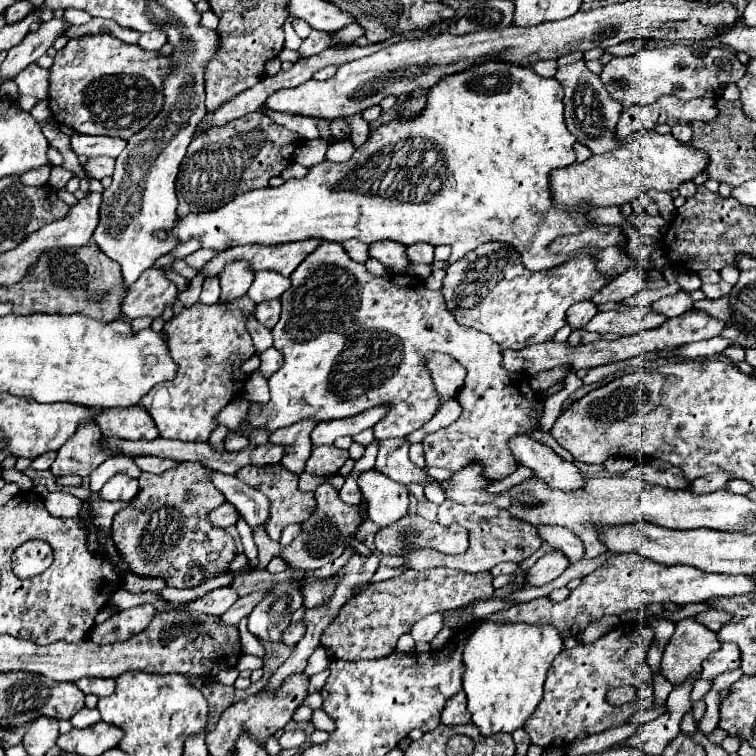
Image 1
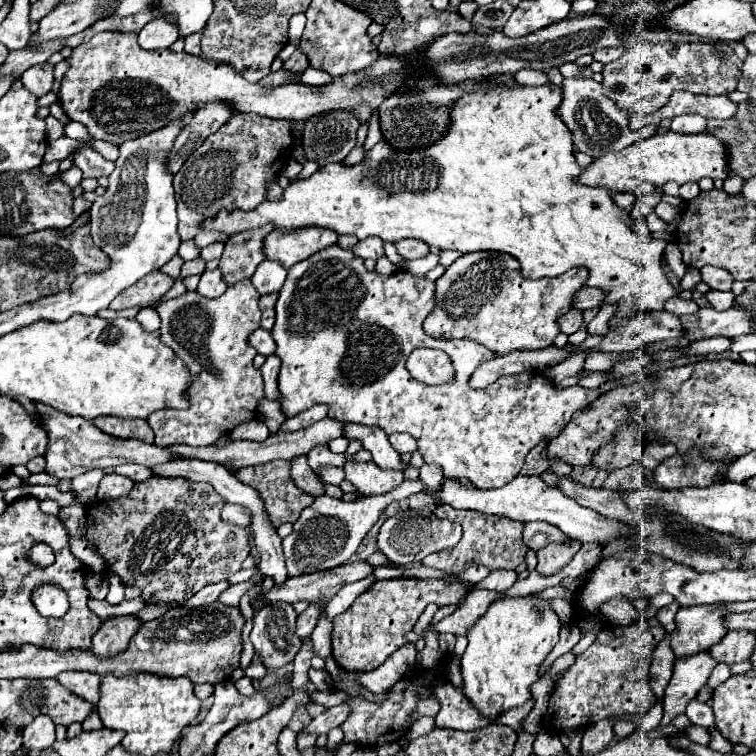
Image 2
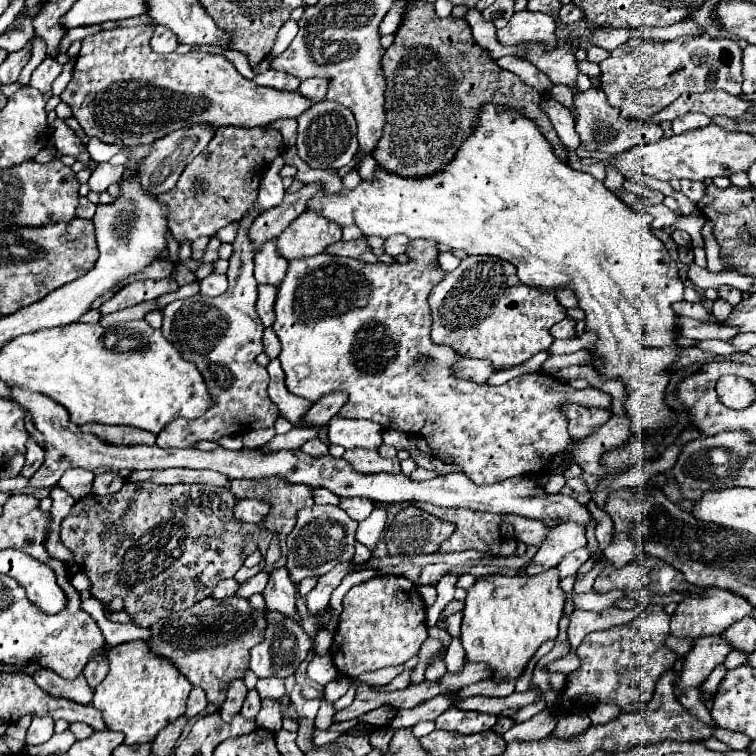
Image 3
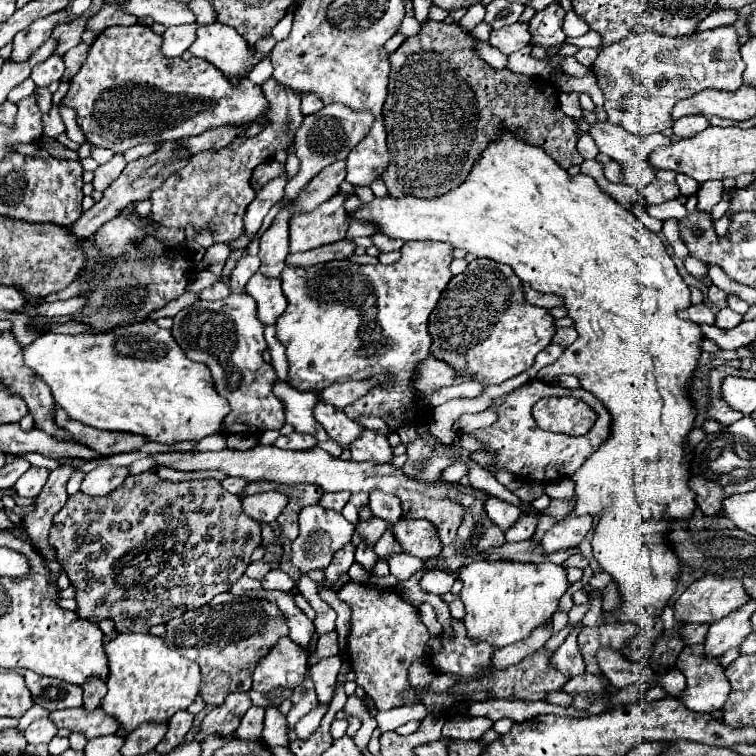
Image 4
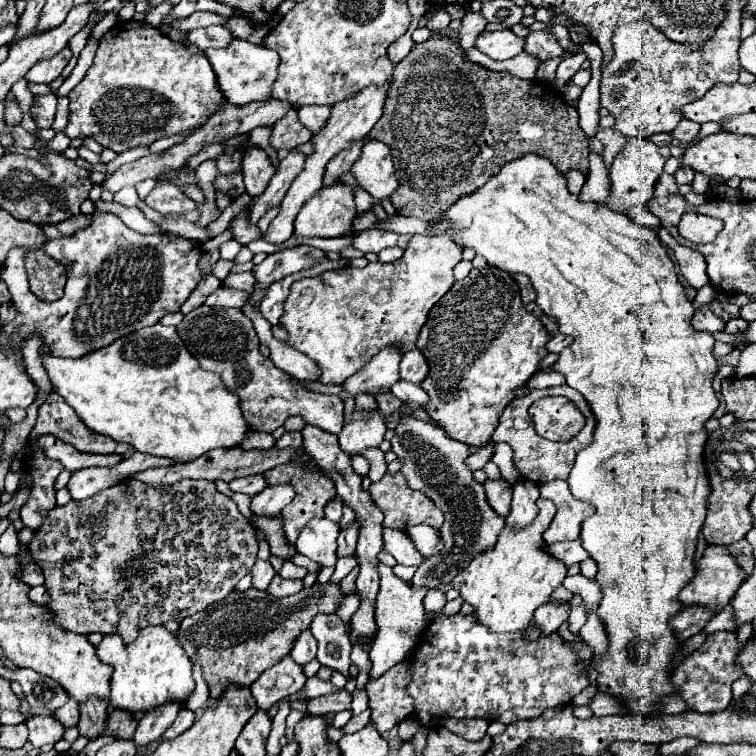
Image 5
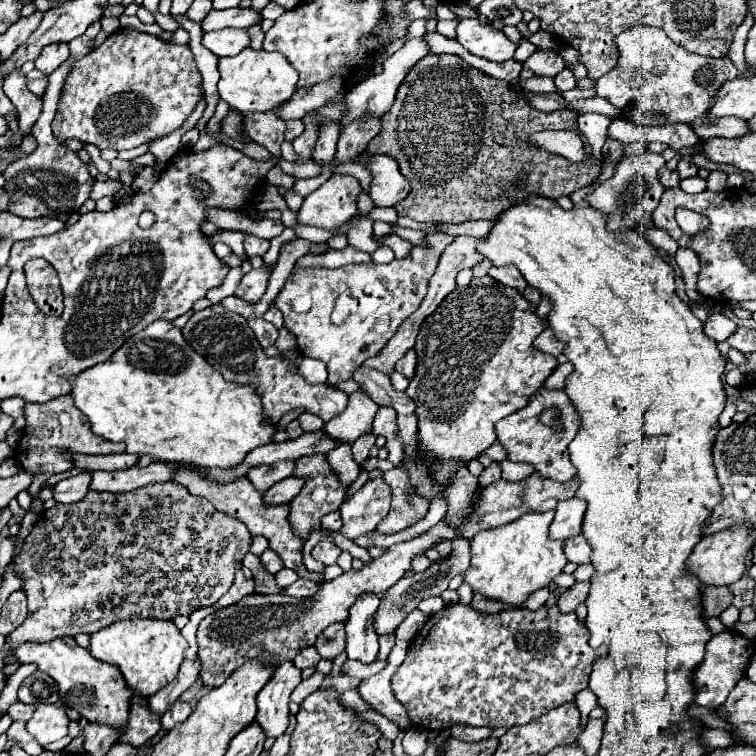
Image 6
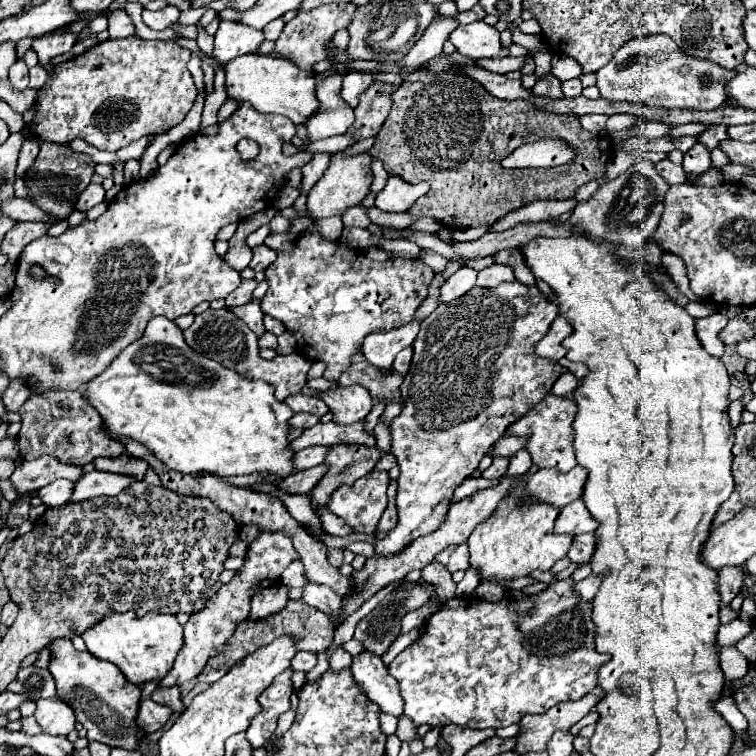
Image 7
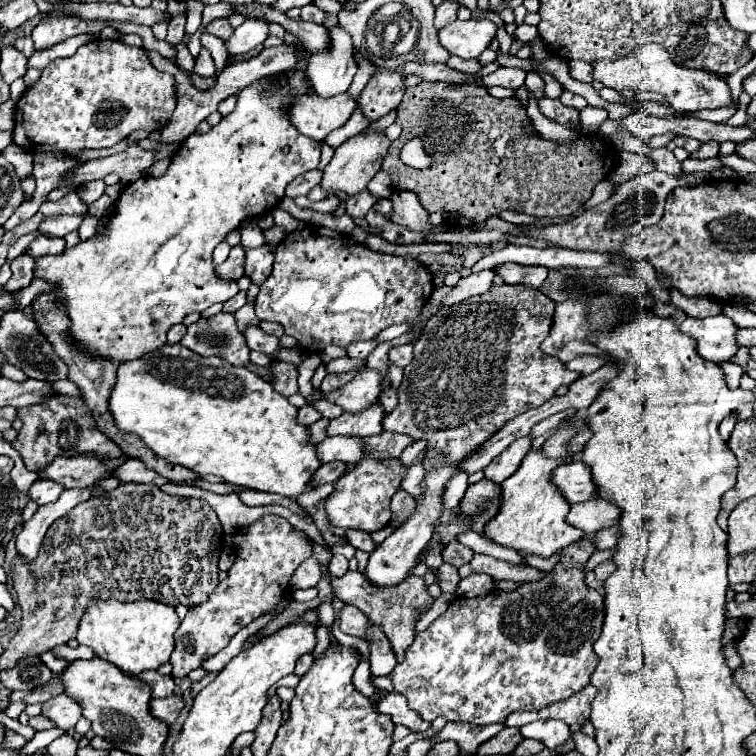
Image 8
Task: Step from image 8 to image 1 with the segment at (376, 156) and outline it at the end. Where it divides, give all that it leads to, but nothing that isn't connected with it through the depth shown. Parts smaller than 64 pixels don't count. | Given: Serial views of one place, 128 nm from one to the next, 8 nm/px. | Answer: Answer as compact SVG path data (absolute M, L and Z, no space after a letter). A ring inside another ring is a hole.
M308 238L304 242L292 242L292 244L276 244L276 246L264 246L264 244L244 244L236 248L228 248L220 252L214 260L210 260L202 272L204 276L216 276L224 264L232 260L248 260L256 270L274 270L282 276L290 276L296 266L318 248L322 240L320 238Z

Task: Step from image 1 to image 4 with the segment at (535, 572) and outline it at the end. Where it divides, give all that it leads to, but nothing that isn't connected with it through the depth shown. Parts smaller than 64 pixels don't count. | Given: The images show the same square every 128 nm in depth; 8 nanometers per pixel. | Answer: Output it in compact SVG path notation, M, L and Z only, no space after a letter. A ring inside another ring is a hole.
M566 516L560 522L556 522L544 536L542 536L542 548L544 554L574 548L582 542L582 538L592 528L594 518L592 516Z

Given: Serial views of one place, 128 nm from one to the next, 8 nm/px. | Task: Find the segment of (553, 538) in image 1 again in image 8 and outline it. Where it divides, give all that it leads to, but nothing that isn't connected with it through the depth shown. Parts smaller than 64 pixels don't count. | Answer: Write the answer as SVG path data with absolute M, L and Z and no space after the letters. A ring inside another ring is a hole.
M524 436L516 442L512 442L500 456L496 456L486 468L484 468L484 476L488 480L496 480L498 484L504 482L506 478L510 478L522 464L524 456L528 454L528 450L532 448L532 436Z

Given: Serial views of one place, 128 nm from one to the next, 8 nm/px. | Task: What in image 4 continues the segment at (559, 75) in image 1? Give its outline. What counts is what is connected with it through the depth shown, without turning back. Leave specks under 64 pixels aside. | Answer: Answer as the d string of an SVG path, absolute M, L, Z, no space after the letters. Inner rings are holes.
M598 122L596 126L592 126L590 136L594 138L594 142L596 142L600 152L608 154L612 160L616 160L620 164L620 178L622 178L622 182L628 184L628 186L634 186L638 192L642 192L656 178L656 168L650 162L650 154L656 148L670 144L670 138L666 138L662 134L636 136L632 132L624 132L620 126L614 126L610 122Z

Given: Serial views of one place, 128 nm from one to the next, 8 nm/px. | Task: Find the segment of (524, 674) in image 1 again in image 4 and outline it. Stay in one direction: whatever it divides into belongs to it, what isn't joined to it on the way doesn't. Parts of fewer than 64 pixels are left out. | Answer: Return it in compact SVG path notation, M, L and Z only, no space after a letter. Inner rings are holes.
M476 560L458 572L462 582L460 600L466 606L464 624L472 640L488 640L504 648L518 642L546 622L556 612L558 600L566 592L566 570L558 564L520 564L512 560Z

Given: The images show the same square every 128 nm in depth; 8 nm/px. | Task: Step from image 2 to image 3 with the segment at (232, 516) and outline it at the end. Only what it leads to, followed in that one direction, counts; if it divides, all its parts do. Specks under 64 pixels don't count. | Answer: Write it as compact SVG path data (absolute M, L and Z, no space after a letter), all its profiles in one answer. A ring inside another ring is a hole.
M238 500L234 508L234 516L238 520L252 524L260 524L268 512L270 512L270 504L262 500Z

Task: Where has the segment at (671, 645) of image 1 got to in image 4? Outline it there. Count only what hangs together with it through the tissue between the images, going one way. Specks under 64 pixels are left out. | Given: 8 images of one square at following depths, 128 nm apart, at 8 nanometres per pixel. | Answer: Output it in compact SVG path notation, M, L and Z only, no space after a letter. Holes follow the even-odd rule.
M706 574L692 582L686 592L674 604L674 616L680 622L712 624L722 616L748 602L748 594L740 580L720 578L718 574Z

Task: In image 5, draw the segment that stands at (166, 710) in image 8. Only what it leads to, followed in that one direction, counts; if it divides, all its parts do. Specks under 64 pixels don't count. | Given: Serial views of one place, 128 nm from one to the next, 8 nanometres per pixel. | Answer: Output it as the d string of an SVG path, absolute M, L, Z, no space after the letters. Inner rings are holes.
M112 710L108 716L108 728L104 734L110 734L118 740L132 740L136 726L138 726L138 722L134 720L132 714L128 714L124 710Z

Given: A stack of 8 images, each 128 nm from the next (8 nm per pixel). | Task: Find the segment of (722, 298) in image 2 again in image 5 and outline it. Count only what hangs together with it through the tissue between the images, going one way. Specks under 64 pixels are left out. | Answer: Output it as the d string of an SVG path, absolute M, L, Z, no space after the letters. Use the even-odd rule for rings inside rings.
M732 318L726 322L726 334L744 334L748 328L748 322L742 318Z

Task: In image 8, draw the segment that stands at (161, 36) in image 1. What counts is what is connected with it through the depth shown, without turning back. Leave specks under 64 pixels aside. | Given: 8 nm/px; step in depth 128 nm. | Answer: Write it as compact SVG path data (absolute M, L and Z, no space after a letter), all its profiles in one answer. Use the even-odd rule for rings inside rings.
M244 20L244 24L234 30L232 40L228 40L226 50L228 54L244 54L262 44L266 38L268 38L268 24L260 20Z

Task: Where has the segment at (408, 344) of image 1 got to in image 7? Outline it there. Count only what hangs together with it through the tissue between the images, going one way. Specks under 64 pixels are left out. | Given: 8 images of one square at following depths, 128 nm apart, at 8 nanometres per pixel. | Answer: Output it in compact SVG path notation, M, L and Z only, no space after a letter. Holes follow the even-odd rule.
M310 232L296 238L296 248L290 254L278 254L272 268L266 268L268 292L260 306L266 316L278 318L286 330L296 338L296 352L312 362L326 362L326 380L338 380L340 374L350 366L350 356L360 352L362 340L372 332L386 332L400 328L414 320L414 312L428 296L428 286L434 272L420 260L388 258L384 262L372 262L360 248L350 248L342 242L330 242L318 232ZM548 394L548 400L544 400L544 404L538 404L532 412L528 412L528 416L522 416L518 422L514 422L506 434L528 436L526 448L532 454L532 462L538 468L556 468L560 472L568 472L578 464L574 454L574 444L572 444L574 416L576 416L576 404L572 400Z

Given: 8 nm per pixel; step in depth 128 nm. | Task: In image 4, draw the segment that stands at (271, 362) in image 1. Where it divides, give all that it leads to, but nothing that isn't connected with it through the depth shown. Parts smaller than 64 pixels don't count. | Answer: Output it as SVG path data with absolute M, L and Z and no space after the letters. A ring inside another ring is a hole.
M276 382L274 386L276 396L286 404L286 422L290 422L296 432L306 432L316 438L316 446L326 450L330 456L338 458L342 454L342 446L336 444L320 424L316 424L312 416L312 404L318 400L312 392L302 392L296 388L290 388L286 382Z

